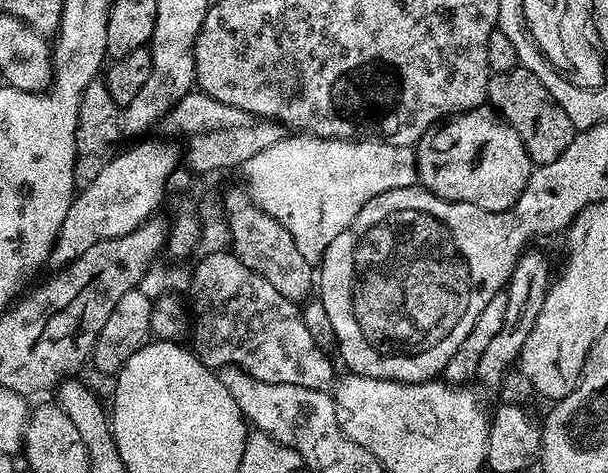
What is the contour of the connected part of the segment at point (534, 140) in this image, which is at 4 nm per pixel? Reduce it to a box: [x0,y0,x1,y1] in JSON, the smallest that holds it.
[487,65,578,167]

